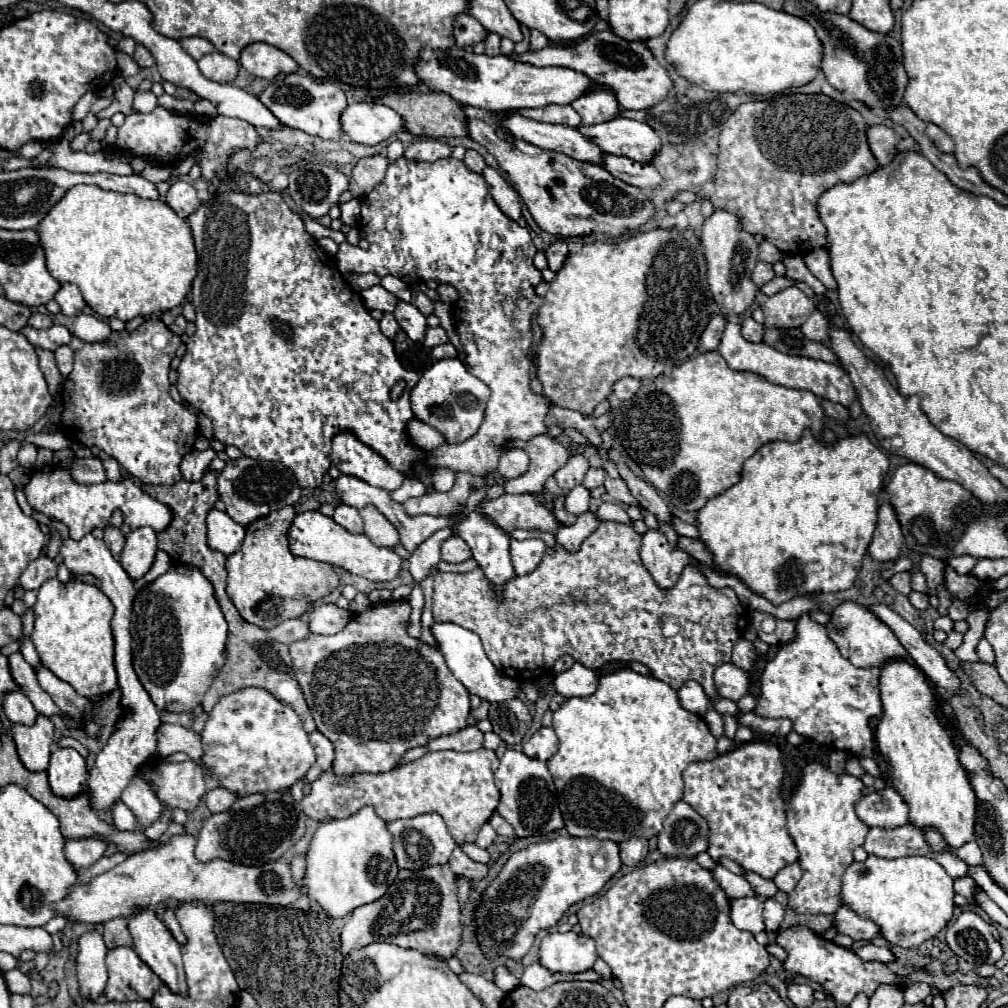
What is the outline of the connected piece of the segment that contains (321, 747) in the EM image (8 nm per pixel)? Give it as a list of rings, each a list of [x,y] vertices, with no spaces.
[[[320,731],[310,733],[310,743],[314,745],[314,751],[316,751],[316,763],[314,763],[314,767],[306,773],[306,781],[312,783],[316,777],[320,777],[322,771],[326,771],[326,769],[332,767],[334,747],[332,747],[330,739],[324,737]]]

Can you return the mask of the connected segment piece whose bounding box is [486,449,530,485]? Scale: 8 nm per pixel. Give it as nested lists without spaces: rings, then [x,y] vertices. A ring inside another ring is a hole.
[[[508,449],[506,453],[502,453],[502,461],[500,461],[498,469],[486,477],[488,485],[504,483],[504,481],[508,481],[512,477],[520,477],[522,473],[526,473],[528,465],[530,465],[530,459],[528,459],[528,455],[524,451]]]

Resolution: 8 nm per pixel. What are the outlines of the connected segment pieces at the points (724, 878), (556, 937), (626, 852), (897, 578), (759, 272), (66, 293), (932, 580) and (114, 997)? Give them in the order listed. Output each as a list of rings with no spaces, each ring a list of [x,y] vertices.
[[[716,865],[716,869],[712,871],[716,881],[720,883],[720,887],[726,891],[728,899],[738,899],[738,897],[748,897],[748,895],[754,895],[750,883],[740,877],[740,875],[734,875],[732,871],[728,871],[726,867],[722,865]]]
[[[548,933],[538,951],[538,961],[550,973],[582,973],[592,969],[596,955],[594,939],[582,933]]]
[[[632,837],[620,843],[620,859],[628,867],[636,867],[648,853],[648,841],[642,837]]]
[[[904,571],[904,573],[896,573],[892,575],[892,579],[888,581],[892,589],[896,589],[900,595],[908,595],[912,589],[910,589],[910,573]]]
[[[758,261],[758,263],[756,263],[756,267],[754,267],[752,277],[754,277],[754,283],[756,283],[758,287],[762,287],[762,285],[766,285],[768,281],[772,281],[776,275],[774,275],[774,269],[772,269],[772,265],[770,265],[770,263]]]
[[[64,283],[64,285],[60,287],[60,291],[56,293],[54,299],[56,299],[56,303],[60,305],[60,311],[62,311],[64,315],[70,315],[70,317],[82,313],[82,309],[86,307],[86,301],[84,301],[80,289],[78,289],[76,285],[72,285],[72,283]]]
[[[924,555],[918,563],[920,571],[926,577],[926,585],[928,585],[928,595],[936,595],[936,587],[944,585],[944,567],[946,563],[942,559],[934,559],[930,555]]]
[[[116,947],[106,955],[110,1001],[144,1001],[162,985],[160,977],[136,955],[132,947]]]

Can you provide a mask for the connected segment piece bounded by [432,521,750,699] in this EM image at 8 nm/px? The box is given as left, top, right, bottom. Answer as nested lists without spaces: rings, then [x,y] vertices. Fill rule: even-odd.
[[[602,521],[600,527],[598,527],[588,539],[584,539],[580,551],[568,553],[568,551],[566,551],[564,547],[560,547],[560,545],[556,545],[556,549],[546,549],[546,555],[544,555],[542,563],[540,563],[532,573],[528,573],[528,575],[524,575],[524,577],[516,577],[514,581],[510,581],[510,583],[506,585],[506,589],[504,589],[504,601],[502,601],[502,603],[498,603],[498,601],[494,599],[494,595],[492,595],[492,585],[490,585],[490,581],[484,577],[482,569],[476,569],[476,571],[470,571],[470,573],[462,573],[462,575],[460,575],[460,573],[440,573],[440,571],[438,571],[438,573],[434,575],[434,609],[432,609],[434,621],[458,623],[460,627],[474,631],[474,633],[482,639],[482,645],[484,645],[484,651],[486,651],[488,659],[494,661],[494,665],[496,665],[498,669],[504,669],[504,673],[506,673],[508,677],[512,677],[512,679],[516,679],[516,681],[520,681],[520,683],[522,683],[522,681],[524,681],[524,683],[536,681],[536,679],[540,679],[542,675],[550,673],[554,661],[556,661],[558,657],[562,657],[564,653],[568,653],[568,655],[572,655],[578,663],[582,663],[582,665],[586,665],[586,667],[592,667],[592,669],[598,669],[598,667],[602,667],[602,665],[608,663],[608,661],[638,661],[638,663],[644,663],[644,665],[652,671],[652,675],[654,675],[656,679],[668,683],[672,689],[680,689],[688,679],[694,679],[694,681],[698,681],[698,683],[704,687],[704,691],[706,691],[706,695],[708,695],[710,699],[718,699],[718,693],[716,693],[714,681],[712,681],[712,673],[714,673],[714,669],[720,667],[722,663],[730,663],[730,653],[732,653],[734,641],[736,641],[738,637],[742,637],[742,632],[749,625],[749,612],[747,611],[747,613],[744,613],[746,612],[745,607],[744,611],[742,611],[740,601],[738,601],[736,593],[734,593],[730,587],[724,587],[724,589],[714,589],[714,587],[710,587],[708,581],[706,581],[706,577],[704,577],[698,569],[694,569],[692,565],[688,565],[688,567],[682,571],[680,581],[676,583],[676,587],[672,587],[672,589],[668,589],[668,591],[660,589],[660,587],[654,583],[654,579],[652,579],[652,575],[648,573],[648,569],[646,569],[646,567],[642,565],[642,561],[640,561],[640,555],[638,555],[638,553],[640,553],[640,539],[642,539],[642,537],[640,537],[630,525],[616,523],[616,521]]]

